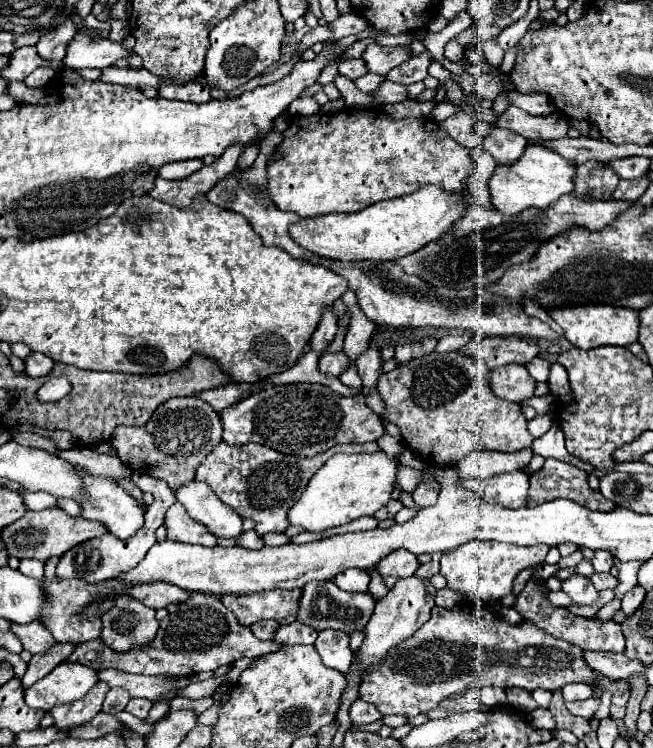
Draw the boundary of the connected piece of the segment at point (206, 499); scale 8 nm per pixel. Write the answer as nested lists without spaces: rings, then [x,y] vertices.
[[[190,481],[176,491],[176,499],[186,507],[188,515],[212,531],[212,535],[224,539],[238,539],[242,535],[240,515],[216,499],[206,483]]]

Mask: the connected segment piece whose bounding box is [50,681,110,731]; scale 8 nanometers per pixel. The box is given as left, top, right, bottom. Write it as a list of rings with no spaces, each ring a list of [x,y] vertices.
[[[100,681],[84,699],[78,699],[76,703],[54,707],[50,711],[50,715],[54,719],[54,727],[58,727],[60,731],[68,731],[76,725],[88,723],[92,717],[96,717],[100,713],[108,689],[110,687],[104,681]]]

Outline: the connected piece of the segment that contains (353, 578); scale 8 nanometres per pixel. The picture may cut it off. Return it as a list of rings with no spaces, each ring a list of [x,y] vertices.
[[[348,569],[348,571],[342,571],[340,575],[336,575],[334,583],[342,591],[366,593],[368,591],[368,583],[370,583],[370,575],[366,571],[360,571],[360,569]]]

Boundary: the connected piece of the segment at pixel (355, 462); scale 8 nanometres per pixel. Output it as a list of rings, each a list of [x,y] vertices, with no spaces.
[[[384,451],[378,453],[336,453],[332,455],[308,481],[300,501],[288,511],[290,525],[298,525],[304,531],[320,533],[330,527],[346,525],[358,517],[374,515],[390,501],[392,485],[396,481],[396,465],[394,457],[388,457]]]

